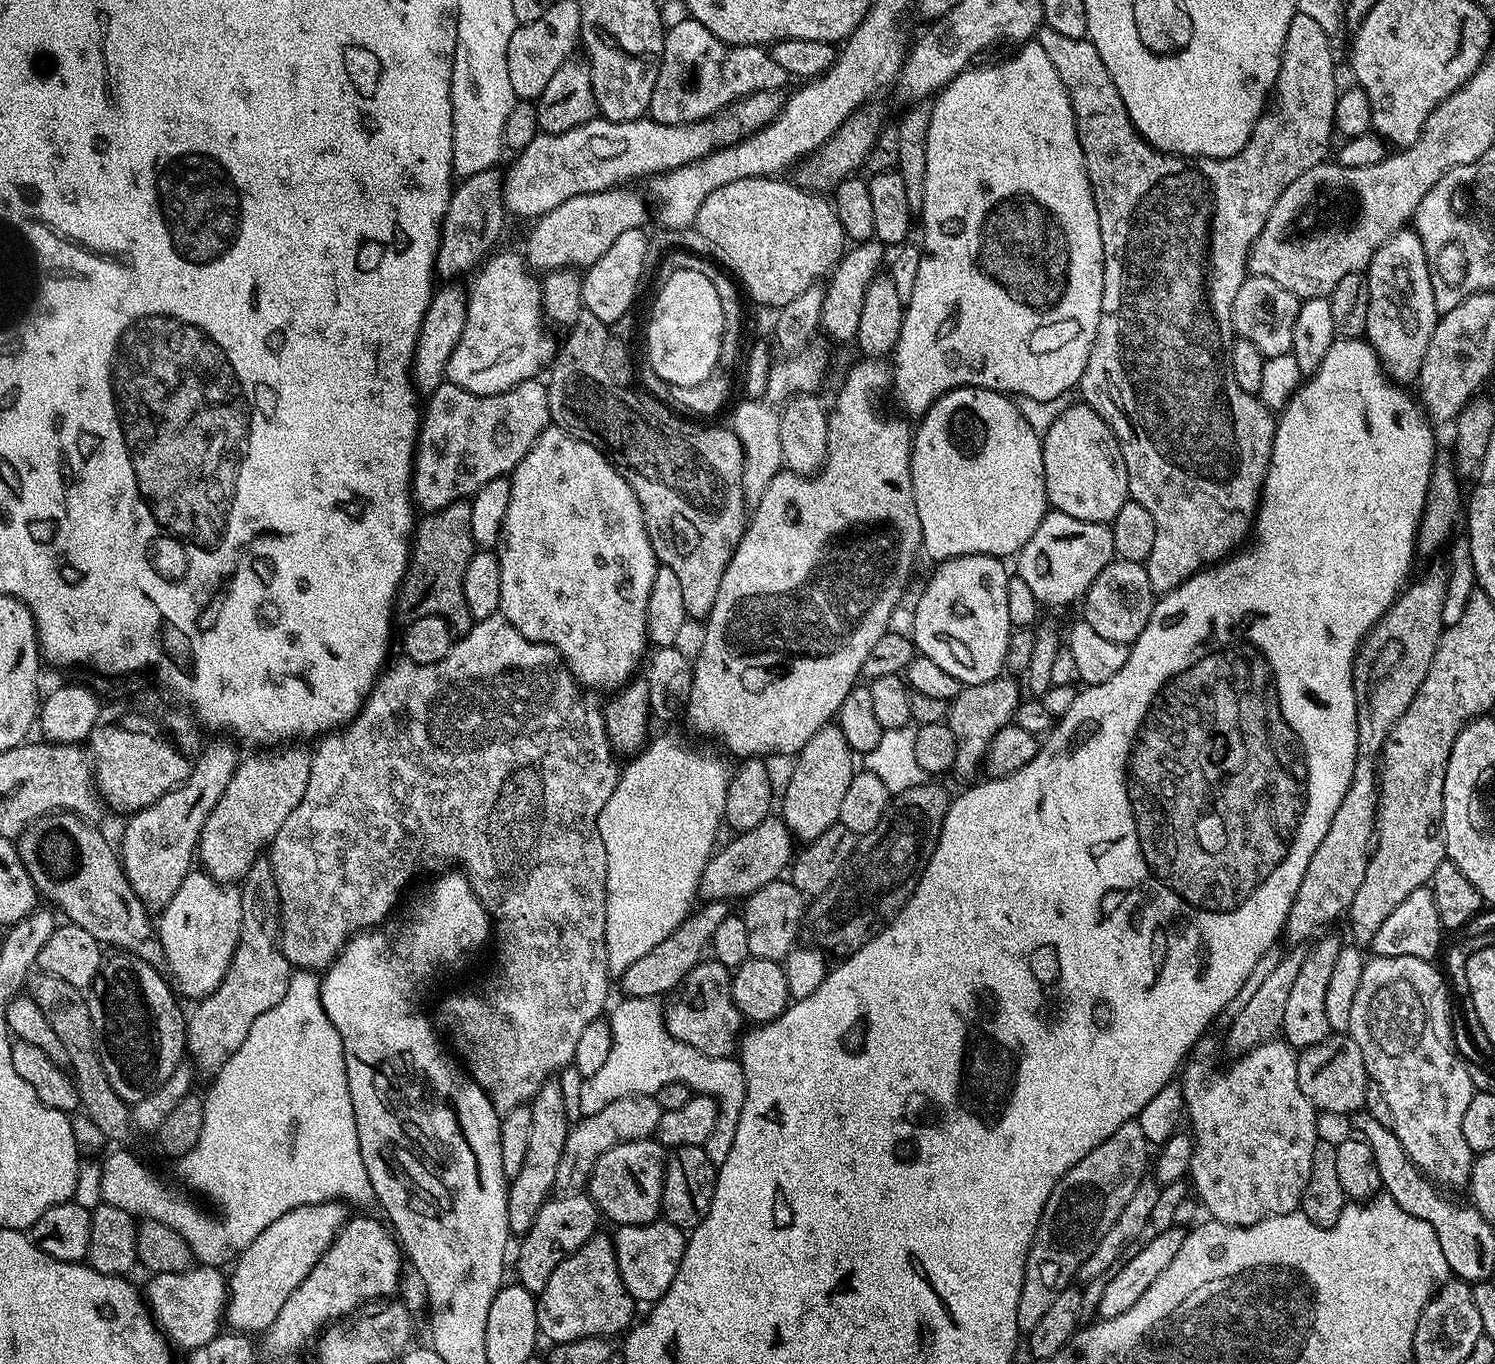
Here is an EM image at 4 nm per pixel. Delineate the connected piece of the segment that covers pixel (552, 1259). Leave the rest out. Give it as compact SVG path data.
M556 1194L549 1198L538 1210L538 1218L534 1218L534 1226L519 1241L520 1253L516 1256L515 1279L533 1294L538 1294L550 1282L550 1274L570 1254L597 1235L596 1223L601 1223L600 1209L587 1194Z

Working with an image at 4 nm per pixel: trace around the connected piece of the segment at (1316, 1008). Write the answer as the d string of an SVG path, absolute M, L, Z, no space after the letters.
M1321 935L1311 945L1312 949L1309 947L1305 951L1302 966L1298 966L1294 987L1290 989L1290 994L1286 998L1286 1010L1282 1018L1282 1036L1285 1036L1293 1044L1289 1045L1296 1050L1314 1046L1330 1035L1326 1018L1326 986L1330 982L1334 962L1338 959L1342 941L1336 936L1323 936Z

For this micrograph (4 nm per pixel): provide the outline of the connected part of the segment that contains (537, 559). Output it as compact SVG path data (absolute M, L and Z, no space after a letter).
M555 426L542 430L526 458L522 458L522 462L518 462L518 466L510 473L510 479L510 506L506 506L506 518L502 522L498 545L502 576L499 615L505 616L514 626L514 630L518 630L518 634L522 634L530 642L554 646L554 650L558 650L564 660L564 665L572 671L572 677L577 684L585 689L615 690L627 684L633 679L635 672L632 671L641 667L650 648L646 630L646 602L650 602L650 586L654 586L654 574L658 567L656 555L650 546L650 538L646 534L642 506L634 490L628 485L619 468L595 444L574 438Z

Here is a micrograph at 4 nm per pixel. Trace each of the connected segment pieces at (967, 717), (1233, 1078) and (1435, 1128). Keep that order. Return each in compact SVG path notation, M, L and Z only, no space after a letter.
M1002 674L990 682L961 687L960 693L949 703L946 723L950 726L950 730L954 730L954 742L958 742L955 771L960 772L962 779L968 780L964 782L977 779L990 742L998 734L998 730L1013 723L1016 708L1022 699L1022 688L1019 683L1016 685L1014 681L1007 678L1012 679Z
M1253 1050L1233 1059L1233 1064L1225 1072L1209 1080L1204 1077L1204 1071L1208 1068L1204 1060L1189 1059L1182 1072L1184 1107L1187 1119L1192 1119L1190 1132L1194 1137L1191 1187L1203 1211L1205 1208L1215 1223L1229 1224L1235 1228L1245 1228L1262 1222L1267 1216L1281 1216L1299 1209L1306 1182L1310 1178L1310 1158L1314 1158L1314 1146L1318 1139L1318 1109L1298 1086L1297 1053L1292 1050L1264 1051L1268 1050Z
M1372 956L1364 965L1362 982L1358 982L1358 994L1354 994L1354 1006L1350 1006L1350 1026L1347 1035L1351 1036L1354 1042L1358 1042L1358 1050L1362 1050L1362 1062L1366 1062L1369 1081L1377 1084L1382 1090L1382 1094L1386 1094L1386 1102L1390 1105L1390 1114L1394 1114L1391 1129L1396 1133L1398 1142L1402 1142L1402 1146L1408 1157L1414 1162L1414 1166L1418 1166L1433 1184L1444 1190L1452 1190L1448 1188L1460 1188L1463 1184L1465 1187L1472 1174L1474 1153L1470 1150L1470 1146L1466 1146L1466 1138L1462 1138L1462 1117L1466 1114L1466 1106L1470 1106L1474 1085L1472 1085L1472 1076L1468 1073L1463 1058L1456 1053L1456 1040L1452 1037L1452 1004L1448 1001L1450 984L1445 973L1439 967L1436 969L1436 966L1433 961L1422 958Z

